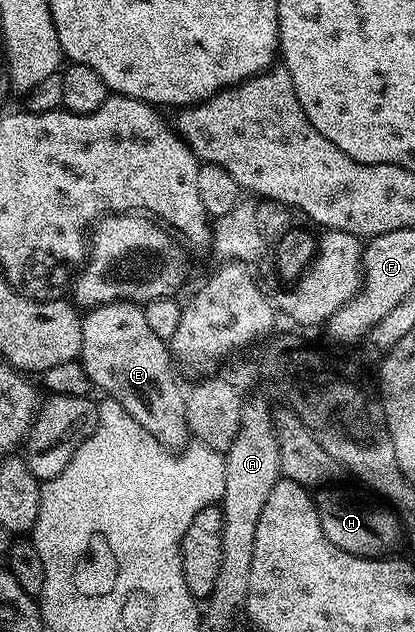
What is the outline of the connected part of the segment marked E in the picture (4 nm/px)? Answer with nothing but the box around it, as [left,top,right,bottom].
[79,301,189,451]

